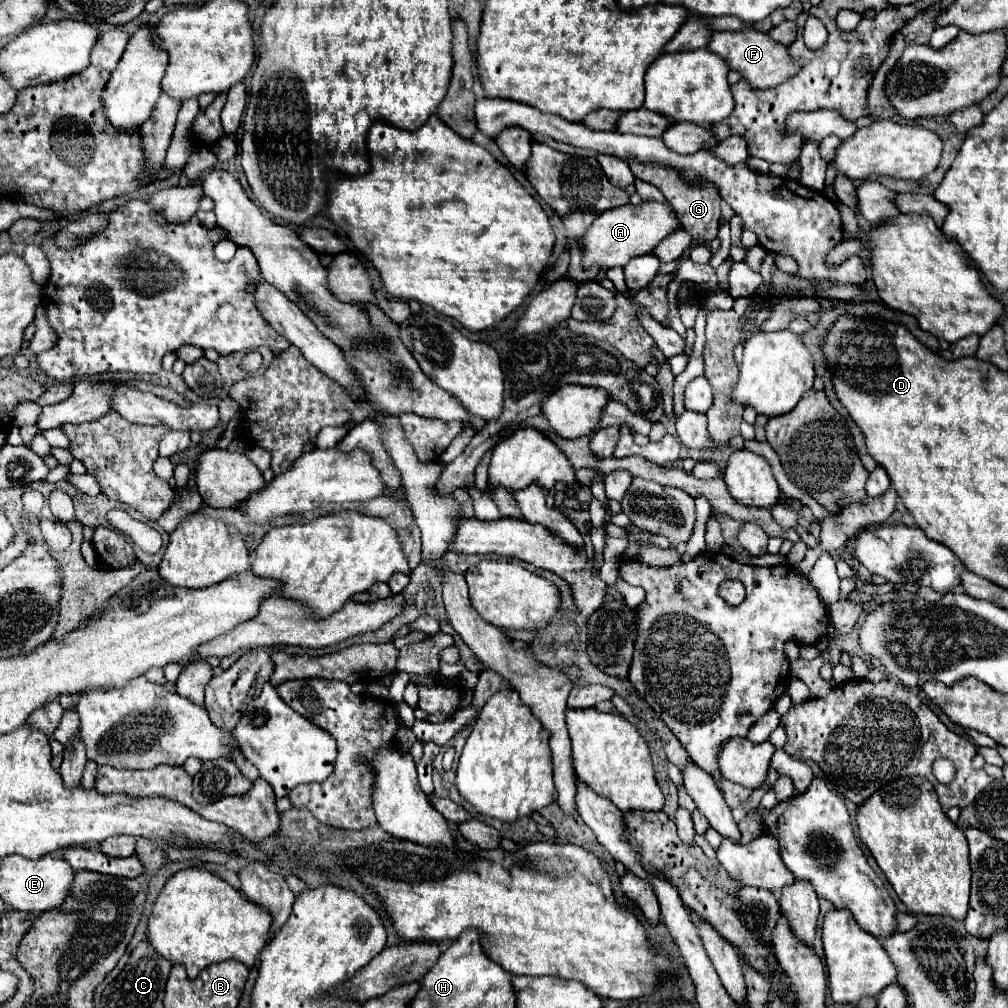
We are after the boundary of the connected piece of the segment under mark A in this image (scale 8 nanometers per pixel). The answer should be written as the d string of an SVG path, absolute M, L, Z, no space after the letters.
M628 203L622 207L602 211L592 221L588 231L582 237L578 237L582 265L584 267L600 265L600 269L610 269L614 265L624 267L632 257L650 253L658 245L658 241L662 241L676 227L678 219L668 203L642 203L638 207Z

